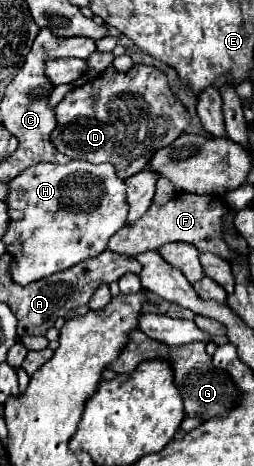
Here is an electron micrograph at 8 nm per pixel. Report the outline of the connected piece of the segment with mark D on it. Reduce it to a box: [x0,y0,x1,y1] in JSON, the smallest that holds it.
[50,64,190,180]

